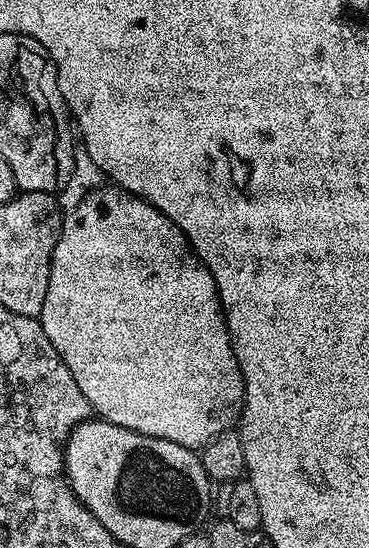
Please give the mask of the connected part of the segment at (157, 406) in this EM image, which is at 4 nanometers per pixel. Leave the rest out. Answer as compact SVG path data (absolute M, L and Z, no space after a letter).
M102 185L98 187L97 190L89 192L83 201L79 201L79 205L74 211L68 212L68 214L62 218L61 236L57 239L55 253L51 257L51 273L47 281L47 297L43 301L43 309L41 310L39 318L43 325L43 333L47 333L47 341L51 341L51 345L55 345L55 353L59 353L59 357L67 365L67 369L71 369L71 377L75 377L75 385L79 385L79 390L82 391L83 397L87 397L90 408L92 408L100 418L106 419L108 423L114 423L123 429L131 429L135 433L143 433L147 437L159 437L167 441L175 441L175 445L183 445L190 449L205 447L207 441L211 441L211 437L219 437L219 433L232 431L238 426L241 411L245 408L245 382L241 376L239 361L235 357L233 346L229 340L229 330L225 324L225 312L221 309L221 298L217 292L215 277L211 277L211 273L202 265L200 257L197 256L192 247L189 246L189 238L186 237L162 211L155 209L150 203L143 201L139 196L133 195L130 191L124 191L122 187L116 185Z

